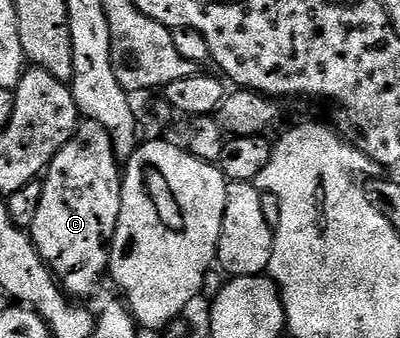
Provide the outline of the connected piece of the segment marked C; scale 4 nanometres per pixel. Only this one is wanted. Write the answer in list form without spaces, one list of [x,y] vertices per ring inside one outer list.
[[[88,119],[82,120],[77,126],[77,130],[73,132],[69,142],[62,147],[60,151],[53,156],[51,162],[43,174],[43,199],[39,199],[39,211],[35,211],[35,223],[28,229],[28,234],[33,239],[33,245],[39,251],[39,255],[49,264],[49,269],[53,272],[53,276],[57,278],[62,289],[73,299],[85,299],[81,297],[89,297],[97,289],[97,284],[101,281],[101,276],[106,276],[109,267],[109,243],[113,240],[113,232],[117,226],[119,219],[119,211],[121,210],[121,179],[123,176],[122,166],[119,164],[113,144],[111,143],[111,135],[107,135],[105,128],[99,123]]]

